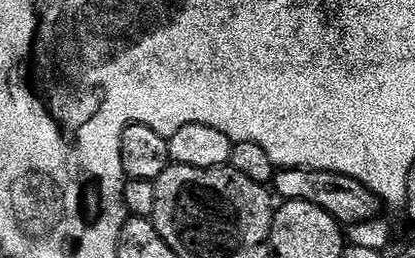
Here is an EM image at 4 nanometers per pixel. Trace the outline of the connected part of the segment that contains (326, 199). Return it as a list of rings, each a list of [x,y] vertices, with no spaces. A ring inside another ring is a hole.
[[[284,167],[275,170],[272,191],[279,200],[291,203],[292,201],[308,201],[308,205],[316,205],[324,209],[336,220],[339,225],[346,223],[369,224],[377,220],[380,200],[372,189],[368,189],[360,181],[348,177],[344,173],[331,171],[317,171],[311,167]]]

